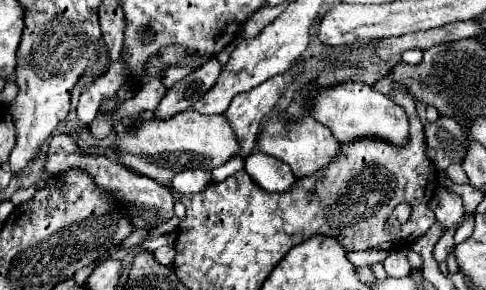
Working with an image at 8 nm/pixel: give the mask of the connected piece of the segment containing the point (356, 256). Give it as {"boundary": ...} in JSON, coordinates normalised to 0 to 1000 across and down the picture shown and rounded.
{"boundary":[[[753,859],[753,866],[716,866],[716,893],[737,921],[737,914],[753,914],[761,921],[765,907],[790,900],[798,879],[798,866],[786,859]]]}

